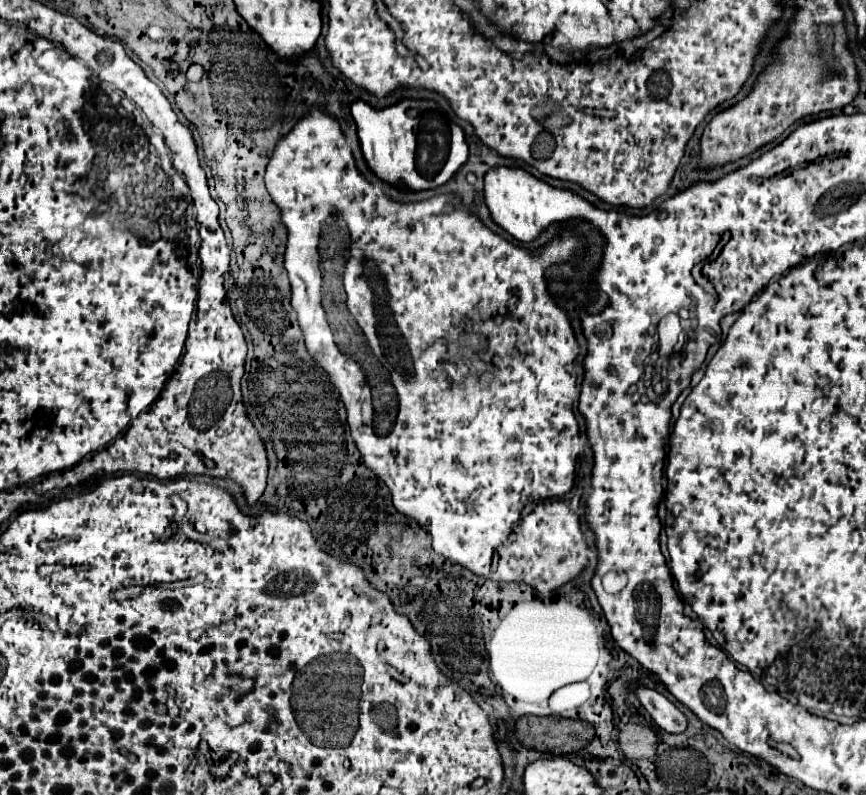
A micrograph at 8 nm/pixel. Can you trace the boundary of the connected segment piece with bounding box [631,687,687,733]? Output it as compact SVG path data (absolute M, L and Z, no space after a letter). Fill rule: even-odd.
M631 687L631 689L637 693L641 705L649 711L649 715L655 719L655 725L659 729L667 733L681 733L687 729L685 715L661 693L653 689L645 689L645 687Z

